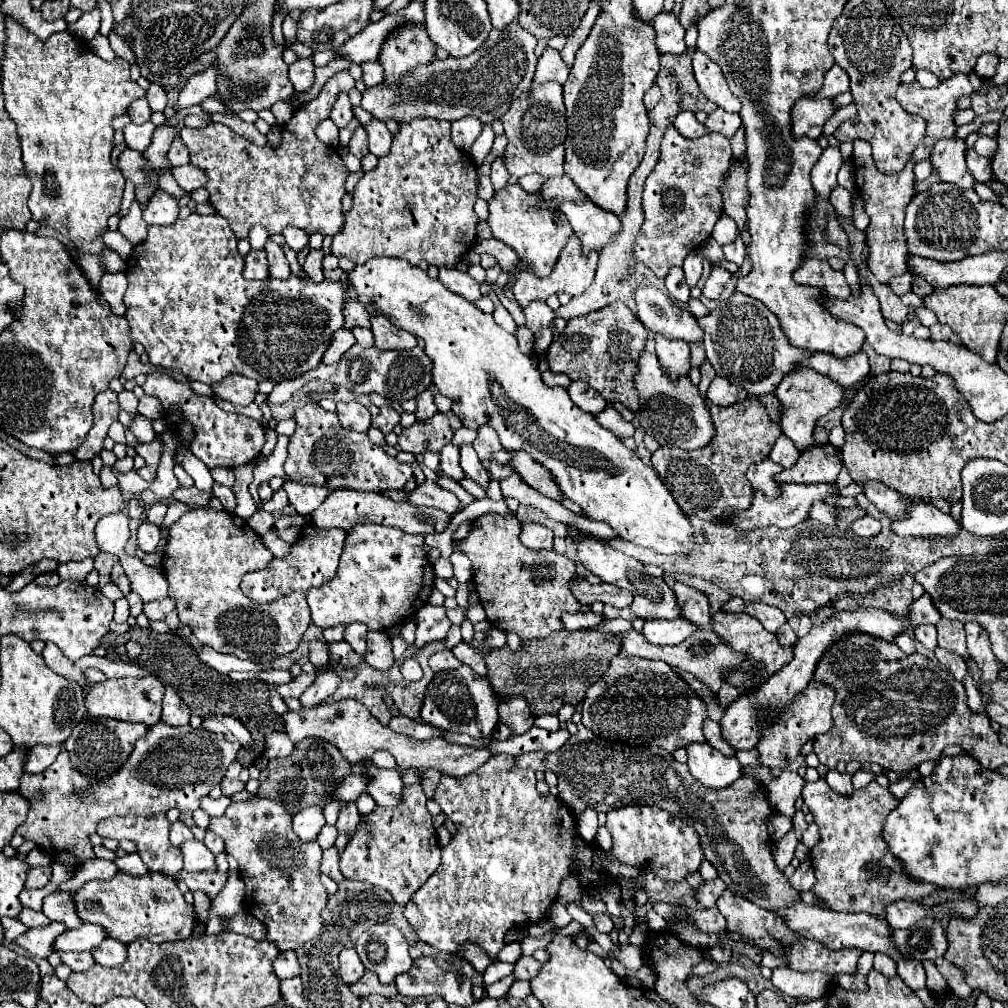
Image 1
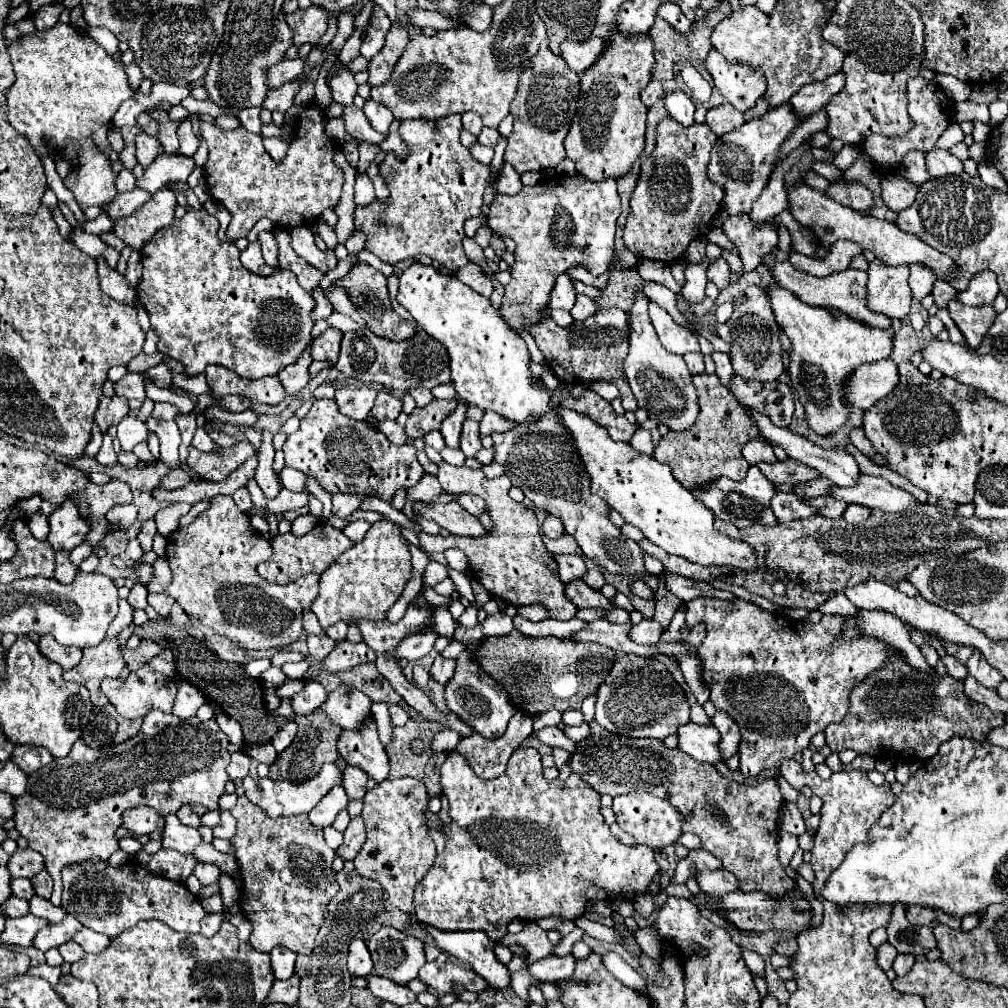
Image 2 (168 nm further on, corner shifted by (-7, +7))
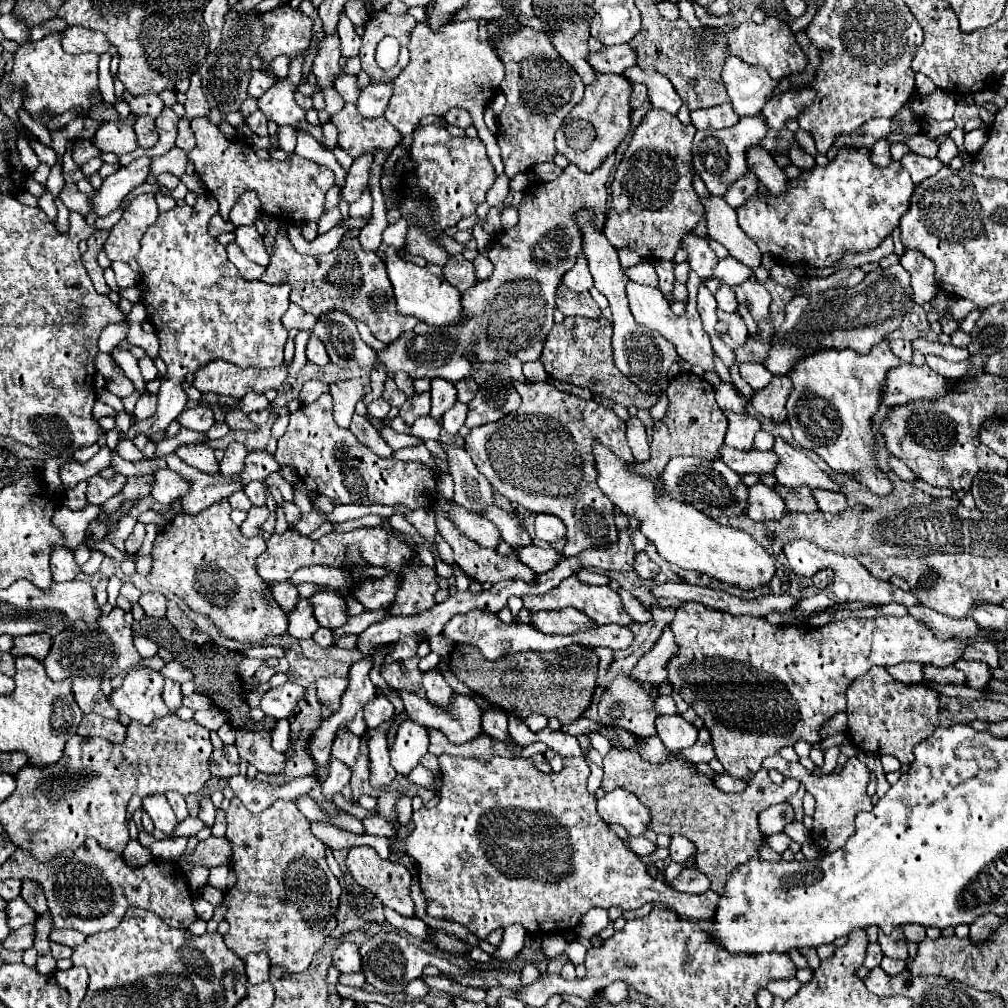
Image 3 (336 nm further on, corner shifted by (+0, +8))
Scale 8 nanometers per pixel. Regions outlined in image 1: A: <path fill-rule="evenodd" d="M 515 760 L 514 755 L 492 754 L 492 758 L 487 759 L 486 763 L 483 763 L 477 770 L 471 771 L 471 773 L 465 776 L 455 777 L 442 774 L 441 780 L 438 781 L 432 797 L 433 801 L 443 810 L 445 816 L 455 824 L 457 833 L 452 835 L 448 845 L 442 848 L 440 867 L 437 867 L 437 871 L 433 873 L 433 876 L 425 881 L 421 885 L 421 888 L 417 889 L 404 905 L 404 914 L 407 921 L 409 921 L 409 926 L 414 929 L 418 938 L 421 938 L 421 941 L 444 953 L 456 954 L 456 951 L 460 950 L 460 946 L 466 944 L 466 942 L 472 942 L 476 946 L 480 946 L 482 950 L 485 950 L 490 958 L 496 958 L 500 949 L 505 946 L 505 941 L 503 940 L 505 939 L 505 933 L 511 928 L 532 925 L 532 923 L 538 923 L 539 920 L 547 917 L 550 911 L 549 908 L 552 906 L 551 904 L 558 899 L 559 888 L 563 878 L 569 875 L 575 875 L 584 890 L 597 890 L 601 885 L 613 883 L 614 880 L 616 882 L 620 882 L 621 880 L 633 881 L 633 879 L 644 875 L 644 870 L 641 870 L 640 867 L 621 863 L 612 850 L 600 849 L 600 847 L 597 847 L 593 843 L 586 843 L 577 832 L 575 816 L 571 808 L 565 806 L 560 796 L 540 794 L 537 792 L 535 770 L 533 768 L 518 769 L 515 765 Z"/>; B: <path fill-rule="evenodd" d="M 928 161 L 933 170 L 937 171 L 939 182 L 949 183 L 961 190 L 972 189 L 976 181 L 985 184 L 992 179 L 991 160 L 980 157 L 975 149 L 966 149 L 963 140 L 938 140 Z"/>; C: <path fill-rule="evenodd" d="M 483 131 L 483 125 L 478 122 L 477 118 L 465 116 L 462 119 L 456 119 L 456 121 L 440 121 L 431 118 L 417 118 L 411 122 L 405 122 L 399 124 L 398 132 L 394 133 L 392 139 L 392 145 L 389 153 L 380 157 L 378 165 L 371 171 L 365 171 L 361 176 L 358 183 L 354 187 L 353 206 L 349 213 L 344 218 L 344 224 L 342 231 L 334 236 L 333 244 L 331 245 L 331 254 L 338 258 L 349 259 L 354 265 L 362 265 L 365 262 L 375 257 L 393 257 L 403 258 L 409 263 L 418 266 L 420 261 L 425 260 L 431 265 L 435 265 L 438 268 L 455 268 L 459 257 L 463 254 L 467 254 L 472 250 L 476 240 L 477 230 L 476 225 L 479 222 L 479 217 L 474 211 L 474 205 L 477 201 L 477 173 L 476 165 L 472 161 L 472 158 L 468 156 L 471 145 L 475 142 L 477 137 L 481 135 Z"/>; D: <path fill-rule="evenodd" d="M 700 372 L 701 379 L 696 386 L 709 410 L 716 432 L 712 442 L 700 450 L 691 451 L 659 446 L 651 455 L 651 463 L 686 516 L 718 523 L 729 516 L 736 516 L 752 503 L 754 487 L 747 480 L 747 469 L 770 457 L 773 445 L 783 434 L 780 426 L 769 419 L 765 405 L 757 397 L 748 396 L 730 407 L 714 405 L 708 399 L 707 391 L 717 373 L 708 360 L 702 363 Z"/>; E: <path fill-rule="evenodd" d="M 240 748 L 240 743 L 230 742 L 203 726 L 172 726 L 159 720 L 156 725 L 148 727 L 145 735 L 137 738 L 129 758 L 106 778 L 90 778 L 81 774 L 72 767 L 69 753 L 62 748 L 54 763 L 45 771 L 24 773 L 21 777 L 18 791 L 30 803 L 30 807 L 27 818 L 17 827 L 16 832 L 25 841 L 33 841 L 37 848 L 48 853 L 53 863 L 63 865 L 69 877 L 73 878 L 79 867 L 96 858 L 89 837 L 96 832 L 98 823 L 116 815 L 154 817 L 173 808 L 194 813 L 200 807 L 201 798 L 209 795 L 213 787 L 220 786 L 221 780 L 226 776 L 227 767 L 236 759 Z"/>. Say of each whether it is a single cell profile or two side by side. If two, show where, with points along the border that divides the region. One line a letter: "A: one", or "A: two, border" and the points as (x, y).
A: one
B: two, border (966, 149), (964, 151), (964, 160), (967, 163), (968, 171), (976, 180)
C: two, border (451, 122), (450, 138), (467, 154)
D: one
E: one

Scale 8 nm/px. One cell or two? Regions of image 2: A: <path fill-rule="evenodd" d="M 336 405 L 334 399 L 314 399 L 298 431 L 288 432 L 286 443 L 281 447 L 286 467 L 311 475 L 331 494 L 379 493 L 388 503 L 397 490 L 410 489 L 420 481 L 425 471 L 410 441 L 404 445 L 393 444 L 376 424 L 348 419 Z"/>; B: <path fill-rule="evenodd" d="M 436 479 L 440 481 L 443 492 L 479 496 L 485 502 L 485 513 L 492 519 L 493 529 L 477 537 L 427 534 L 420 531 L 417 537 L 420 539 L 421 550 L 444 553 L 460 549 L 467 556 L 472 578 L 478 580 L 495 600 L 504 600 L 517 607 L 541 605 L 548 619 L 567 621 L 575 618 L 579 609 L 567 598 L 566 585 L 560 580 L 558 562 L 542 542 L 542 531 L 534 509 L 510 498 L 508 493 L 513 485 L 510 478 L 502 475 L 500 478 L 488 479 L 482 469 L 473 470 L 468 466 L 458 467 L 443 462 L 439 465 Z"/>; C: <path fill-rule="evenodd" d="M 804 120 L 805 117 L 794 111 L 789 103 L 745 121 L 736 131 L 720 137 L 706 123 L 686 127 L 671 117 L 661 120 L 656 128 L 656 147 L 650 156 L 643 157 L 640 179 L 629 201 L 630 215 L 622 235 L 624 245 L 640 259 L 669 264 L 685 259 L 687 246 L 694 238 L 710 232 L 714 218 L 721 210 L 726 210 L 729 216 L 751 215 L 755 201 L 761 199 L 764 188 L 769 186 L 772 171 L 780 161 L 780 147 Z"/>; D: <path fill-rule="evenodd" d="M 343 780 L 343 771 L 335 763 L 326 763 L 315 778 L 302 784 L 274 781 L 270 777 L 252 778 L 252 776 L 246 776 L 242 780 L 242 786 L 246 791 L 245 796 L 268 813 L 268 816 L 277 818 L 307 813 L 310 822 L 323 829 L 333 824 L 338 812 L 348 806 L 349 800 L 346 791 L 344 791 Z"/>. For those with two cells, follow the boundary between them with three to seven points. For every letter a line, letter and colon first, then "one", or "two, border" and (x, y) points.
A: one
B: one
C: two, border (719, 137), (711, 149), (706, 172), (723, 192), (721, 199), (723, 208)
D: two, border (342, 785), (339, 784), (333, 787), (306, 812)

